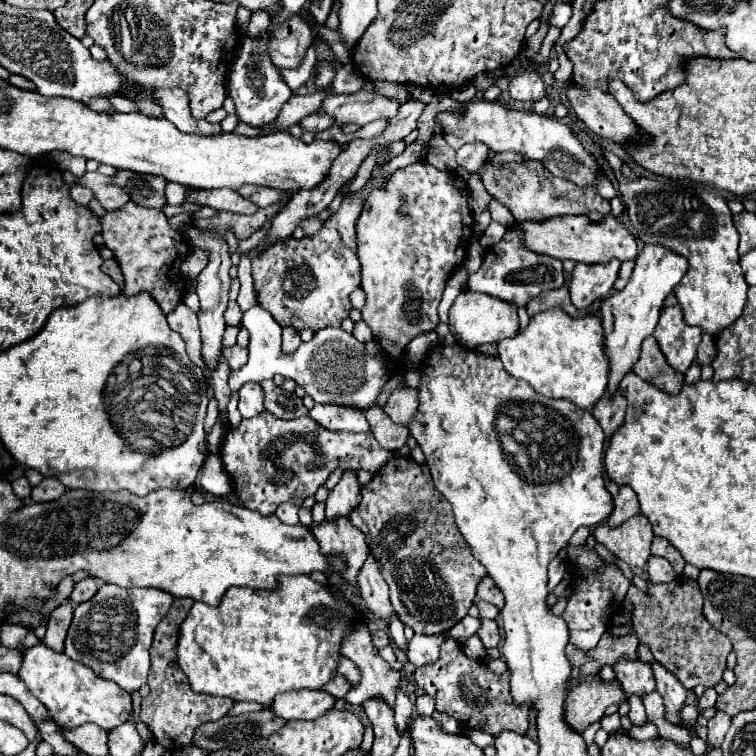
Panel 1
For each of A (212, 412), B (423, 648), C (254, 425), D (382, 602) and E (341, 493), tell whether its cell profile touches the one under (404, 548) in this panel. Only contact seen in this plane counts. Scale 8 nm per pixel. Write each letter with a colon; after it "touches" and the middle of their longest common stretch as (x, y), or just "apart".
A: apart
B: touches (429, 634)
C: touches (377, 471)
D: touches (384, 581)
E: touches (358, 504)

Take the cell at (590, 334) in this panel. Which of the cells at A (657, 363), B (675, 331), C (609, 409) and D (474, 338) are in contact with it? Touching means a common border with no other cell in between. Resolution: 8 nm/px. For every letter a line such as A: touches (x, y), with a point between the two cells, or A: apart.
A: apart
B: apart
C: touches (597, 401)
D: touches (508, 338)

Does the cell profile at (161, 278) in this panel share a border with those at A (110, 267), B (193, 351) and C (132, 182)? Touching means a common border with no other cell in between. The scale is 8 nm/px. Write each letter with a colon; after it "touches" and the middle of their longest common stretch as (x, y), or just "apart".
A: touches (120, 269)
B: touches (174, 308)
C: touches (144, 206)

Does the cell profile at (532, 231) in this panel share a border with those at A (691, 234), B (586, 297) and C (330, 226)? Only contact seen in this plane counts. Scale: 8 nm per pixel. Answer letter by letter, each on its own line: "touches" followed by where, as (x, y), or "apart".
A: touches (631, 231)
B: touches (600, 262)
C: apart

